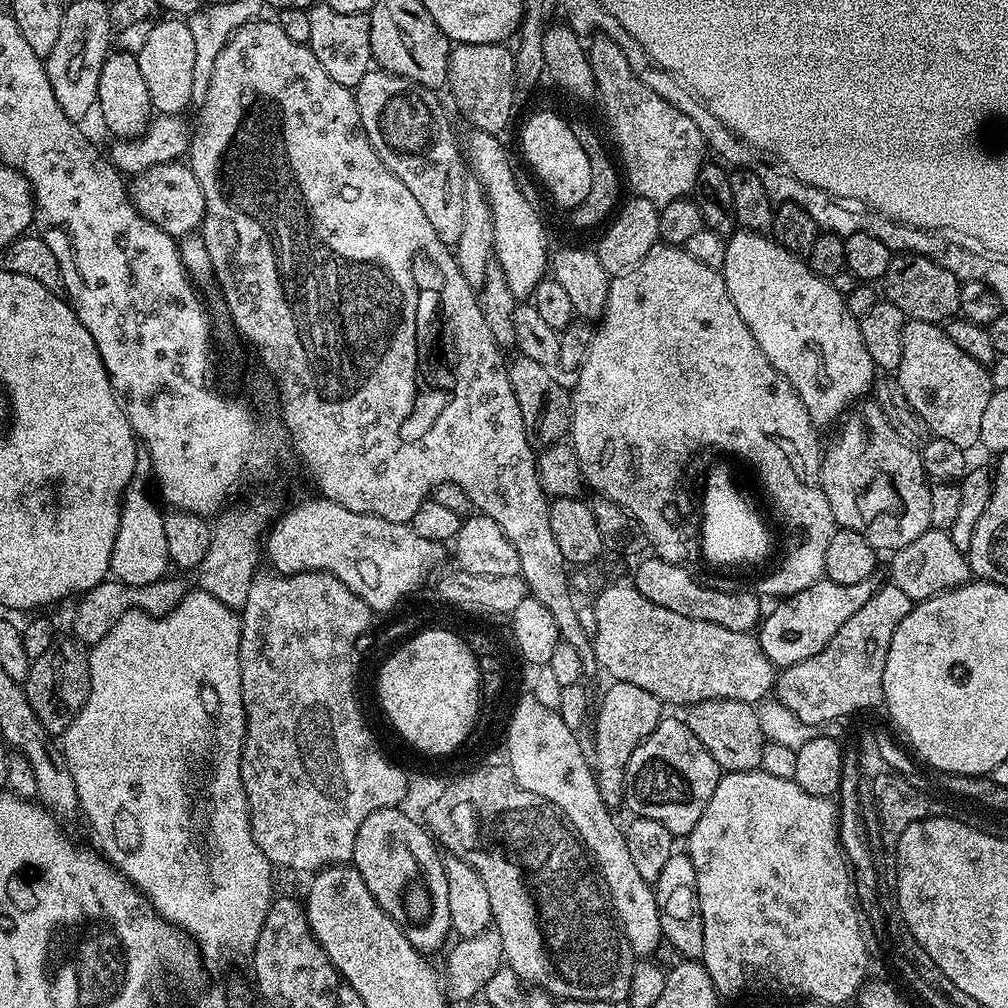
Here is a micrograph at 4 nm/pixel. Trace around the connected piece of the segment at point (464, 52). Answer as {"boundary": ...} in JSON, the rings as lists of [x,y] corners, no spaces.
{"boundary":[[[503,43],[456,44],[448,59],[447,89],[456,98],[461,114],[480,132],[499,135],[510,122],[514,110],[516,87],[516,59],[513,51]]]}

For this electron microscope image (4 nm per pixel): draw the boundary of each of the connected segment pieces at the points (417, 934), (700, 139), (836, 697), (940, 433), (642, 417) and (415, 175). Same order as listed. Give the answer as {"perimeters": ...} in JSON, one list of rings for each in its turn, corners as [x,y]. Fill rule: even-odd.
{"perimeters":[[[[399,807],[383,808],[358,830],[358,838],[354,838],[354,854],[350,861],[351,867],[358,870],[362,882],[374,894],[378,906],[390,914],[390,918],[404,931],[406,938],[416,949],[425,954],[432,954],[435,948],[445,947],[444,939],[452,932],[450,922],[450,902],[446,899],[446,870],[441,849],[430,835],[423,823],[415,824]]],[[[599,34],[592,38],[592,44],[590,40],[586,48],[588,61],[596,79],[598,100],[604,103],[612,140],[620,151],[623,179],[627,187],[632,187],[631,195],[646,198],[657,206],[685,199],[695,189],[699,170],[706,163],[706,132],[698,130],[682,110],[670,106],[666,98],[658,98],[646,82],[639,80],[613,40]]],[[[884,582],[877,587],[870,602],[838,626],[838,634],[814,658],[806,658],[794,666],[783,669],[774,685],[775,699],[794,710],[808,724],[823,726],[830,719],[844,720],[851,712],[872,708],[884,698],[882,674],[886,670],[886,654],[890,638],[898,630],[898,622],[910,614],[913,600],[898,586]]],[[[908,320],[902,330],[901,362],[894,371],[894,379],[900,385],[902,394],[906,394],[906,402],[916,411],[916,415],[924,419],[929,433],[935,439],[954,442],[954,446],[965,450],[975,449],[979,445],[982,413],[994,391],[989,369],[983,368],[975,358],[971,351],[956,346],[940,324]]],[[[657,242],[650,250],[650,254],[642,258],[637,268],[632,268],[623,276],[611,277],[611,281],[610,294],[606,298],[606,310],[592,334],[590,354],[586,354],[586,362],[579,368],[578,375],[575,377],[577,378],[576,389],[573,387],[570,392],[572,397],[570,447],[580,463],[583,483],[587,487],[589,484],[593,488],[591,490],[593,493],[610,498],[623,508],[627,508],[635,516],[636,521],[644,527],[644,533],[648,535],[648,538],[654,538],[654,532],[656,532],[654,516],[662,516],[662,504],[668,504],[668,488],[672,488],[672,480],[676,480],[676,468],[680,468],[680,460],[684,460],[684,452],[692,452],[692,448],[696,448],[696,440],[704,440],[704,444],[724,444],[724,448],[736,448],[736,453],[744,452],[748,460],[756,460],[756,464],[760,464],[758,484],[764,487],[764,492],[772,503],[772,512],[780,523],[780,532],[784,535],[784,557],[781,558],[780,565],[769,574],[764,588],[770,595],[776,596],[775,598],[787,598],[806,590],[806,586],[818,582],[824,576],[826,549],[830,546],[830,538],[834,538],[838,527],[834,510],[830,510],[830,502],[826,502],[826,494],[813,477],[811,480],[800,469],[800,464],[796,461],[796,456],[804,456],[812,448],[808,439],[812,436],[814,425],[806,406],[798,398],[788,379],[768,361],[766,354],[762,354],[754,334],[750,334],[746,322],[742,322],[742,314],[738,314],[726,290],[723,275],[715,268],[702,266],[702,262],[694,262],[694,258],[690,258],[690,254],[684,251],[683,247]],[[652,488],[656,488],[656,492],[664,492],[664,500],[652,500],[652,505],[641,506],[640,496],[644,496],[644,492],[652,492]]],[[[370,70],[362,82],[354,90],[358,114],[362,118],[362,126],[366,130],[366,138],[370,138],[370,146],[378,154],[392,173],[414,194],[418,206],[426,213],[426,219],[430,221],[430,227],[434,234],[442,238],[442,242],[449,246],[455,246],[458,238],[462,238],[462,202],[464,201],[464,186],[466,183],[466,166],[462,161],[462,150],[456,146],[456,140],[452,134],[452,124],[440,105],[440,100],[435,91],[416,84],[413,80],[407,80],[401,76],[395,76],[383,70]]]]}

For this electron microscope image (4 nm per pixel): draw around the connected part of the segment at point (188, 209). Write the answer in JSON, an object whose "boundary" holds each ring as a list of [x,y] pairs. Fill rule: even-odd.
{"boundary":[[[184,162],[156,164],[133,175],[130,180],[130,199],[150,223],[174,238],[193,235],[204,223],[206,198],[202,194],[202,186],[198,186],[198,178],[194,178],[191,167]]]}

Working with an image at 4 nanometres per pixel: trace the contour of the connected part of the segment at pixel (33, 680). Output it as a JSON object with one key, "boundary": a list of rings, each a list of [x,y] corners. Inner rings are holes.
{"boundary":[[[57,639],[38,659],[32,661],[30,674],[24,679],[24,693],[30,702],[30,710],[42,722],[49,734],[63,734],[71,729],[78,710],[88,700],[90,694],[90,666],[88,652],[75,639]]]}

